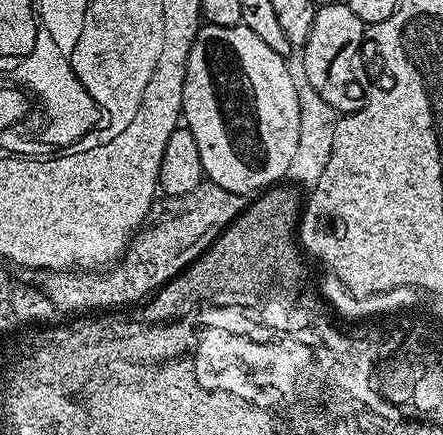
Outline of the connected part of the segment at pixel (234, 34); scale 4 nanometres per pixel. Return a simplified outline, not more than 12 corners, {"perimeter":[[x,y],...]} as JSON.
{"perimeter":[[202,24],[181,116],[205,177],[280,182],[301,109],[286,58]]}

